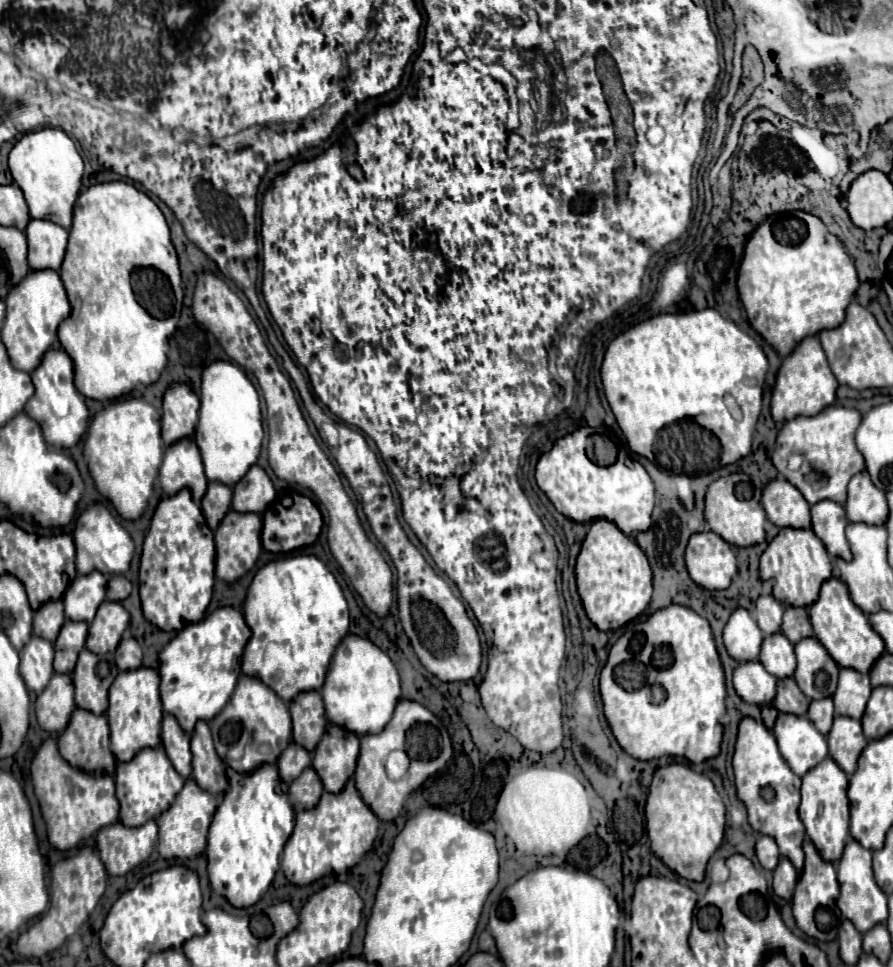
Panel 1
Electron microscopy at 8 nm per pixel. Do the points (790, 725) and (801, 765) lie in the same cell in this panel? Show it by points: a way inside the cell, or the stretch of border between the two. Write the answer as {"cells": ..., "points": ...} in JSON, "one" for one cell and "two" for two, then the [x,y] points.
{"cells":"one","points":[[792,747]]}

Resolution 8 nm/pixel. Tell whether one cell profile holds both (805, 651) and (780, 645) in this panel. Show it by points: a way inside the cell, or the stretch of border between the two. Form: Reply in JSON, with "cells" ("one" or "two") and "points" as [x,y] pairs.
{"cells":"two","points":[[794,645],[797,660],[797,668],[794,677]]}

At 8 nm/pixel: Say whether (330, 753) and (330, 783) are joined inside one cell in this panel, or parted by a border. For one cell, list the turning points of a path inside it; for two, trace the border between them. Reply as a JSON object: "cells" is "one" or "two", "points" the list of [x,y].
{"cells":"one","points":[[334,766]]}

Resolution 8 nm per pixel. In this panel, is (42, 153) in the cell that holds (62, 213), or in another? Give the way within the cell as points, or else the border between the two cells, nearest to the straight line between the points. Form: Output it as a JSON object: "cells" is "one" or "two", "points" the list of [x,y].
{"cells":"one","points":[[41,187]]}

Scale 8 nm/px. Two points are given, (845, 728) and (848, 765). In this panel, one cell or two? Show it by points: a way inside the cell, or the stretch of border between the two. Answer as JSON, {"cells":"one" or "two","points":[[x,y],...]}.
{"cells":"one","points":[[854,747]]}

